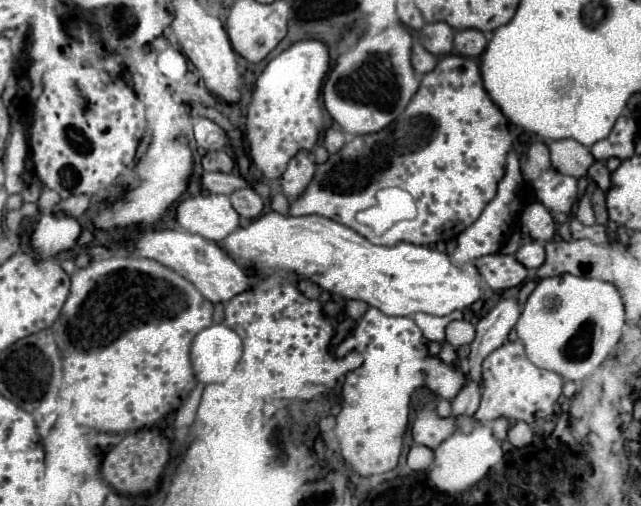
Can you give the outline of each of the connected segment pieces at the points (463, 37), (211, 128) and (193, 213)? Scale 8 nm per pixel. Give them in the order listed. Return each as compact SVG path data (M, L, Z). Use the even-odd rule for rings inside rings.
M460 30L454 36L454 52L466 58L478 58L486 48L486 38L480 30Z
M198 118L194 124L194 138L204 150L222 150L230 144L230 136L212 120Z
M202 176L200 190L200 196L190 196L178 204L178 226L206 240L220 242L240 226L240 216L226 194L208 194L214 192L202 188Z

